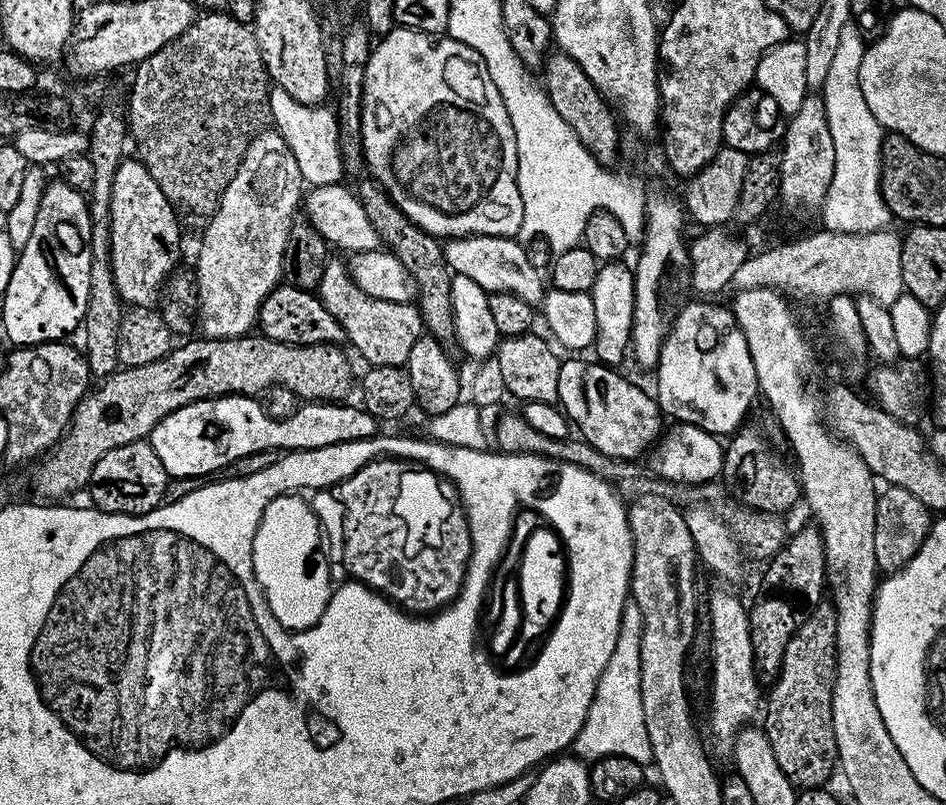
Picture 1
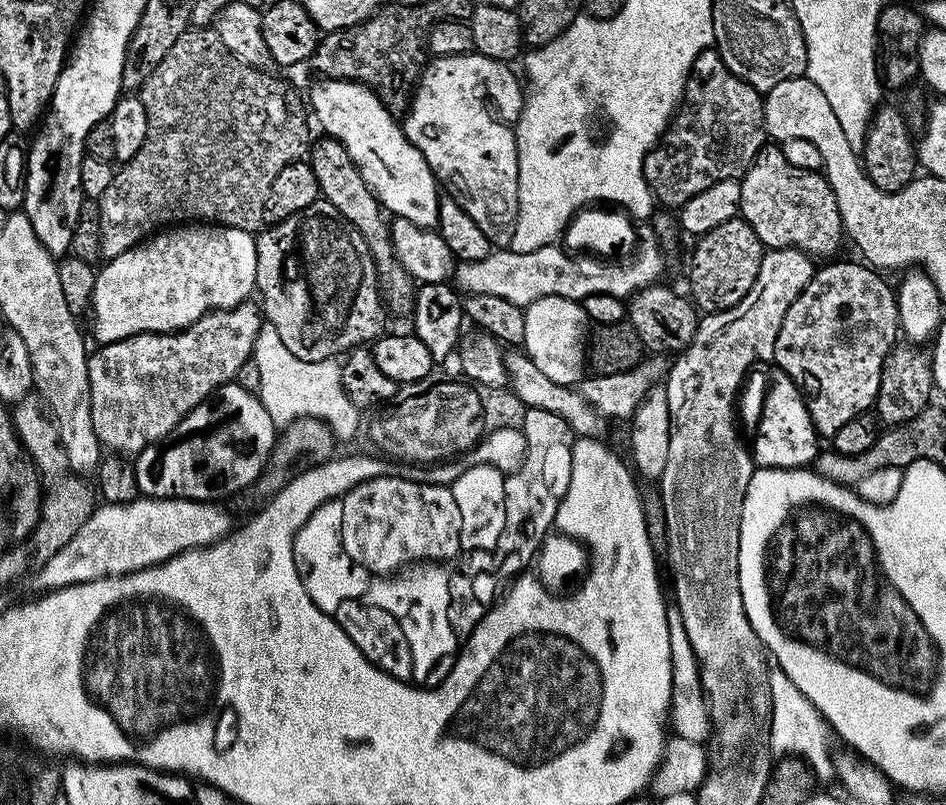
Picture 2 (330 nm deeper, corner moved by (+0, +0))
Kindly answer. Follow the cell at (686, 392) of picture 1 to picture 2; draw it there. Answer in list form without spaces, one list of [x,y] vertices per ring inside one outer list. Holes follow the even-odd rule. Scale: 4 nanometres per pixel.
[[[773,371],[772,389],[764,396],[764,409],[760,412],[760,425],[756,428],[756,441],[751,441],[753,461],[760,468],[799,468],[811,465],[818,451],[816,428],[808,413],[803,392],[785,372]]]

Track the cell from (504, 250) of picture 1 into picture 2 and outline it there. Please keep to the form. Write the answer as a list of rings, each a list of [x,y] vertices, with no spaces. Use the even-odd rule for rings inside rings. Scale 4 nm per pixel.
[[[320,78],[312,88],[312,108],[316,111],[316,120],[325,128],[329,137],[341,140],[362,178],[370,186],[376,199],[384,205],[392,216],[401,216],[419,228],[436,228],[438,206],[441,193],[436,193],[438,181],[430,170],[426,158],[406,138],[401,121],[388,111],[388,107],[377,98],[375,91],[365,84],[356,84],[353,80],[329,80]]]

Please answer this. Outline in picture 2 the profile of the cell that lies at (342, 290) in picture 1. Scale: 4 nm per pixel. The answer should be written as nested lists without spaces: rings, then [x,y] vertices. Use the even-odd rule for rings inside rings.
[[[323,198],[315,200],[310,206],[298,210],[298,214],[290,214],[290,218],[286,218],[282,222],[267,225],[256,236],[256,257],[258,258],[258,266],[256,267],[255,291],[258,296],[260,292],[258,304],[262,309],[263,319],[270,326],[274,326],[274,330],[278,330],[278,338],[282,338],[282,346],[286,346],[286,350],[290,350],[290,354],[294,354],[294,358],[302,358],[302,362],[322,362],[329,358],[336,358],[341,354],[351,352],[354,348],[375,341],[385,331],[386,309],[384,301],[380,299],[380,287],[376,277],[374,258],[370,254],[362,234],[358,234],[356,227],[337,208],[330,206],[330,202],[326,202]]]

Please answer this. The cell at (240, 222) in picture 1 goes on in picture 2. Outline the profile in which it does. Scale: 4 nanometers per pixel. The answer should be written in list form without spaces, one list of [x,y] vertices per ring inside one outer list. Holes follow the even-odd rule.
[[[245,302],[237,308],[208,312],[201,320],[194,322],[189,328],[181,328],[179,332],[143,332],[137,336],[131,336],[125,340],[114,342],[113,344],[105,344],[97,347],[95,349],[97,352],[93,351],[88,357],[88,377],[90,378],[90,406],[92,407],[94,434],[98,434],[101,445],[105,449],[110,448],[108,450],[116,454],[129,454],[128,452],[139,454],[147,444],[155,444],[170,435],[174,430],[174,426],[178,426],[178,422],[187,412],[193,412],[203,400],[207,400],[223,384],[235,381],[238,366],[242,366],[242,362],[253,359],[261,323],[261,309],[255,303]]]

